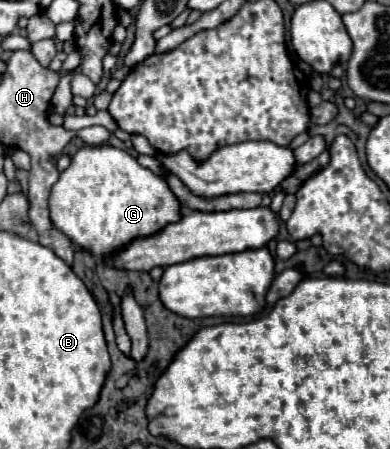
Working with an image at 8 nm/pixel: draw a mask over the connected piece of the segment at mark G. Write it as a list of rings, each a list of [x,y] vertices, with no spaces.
[[[85,146],[77,150],[69,168],[61,172],[59,180],[51,188],[49,210],[53,226],[61,230],[75,246],[89,250],[97,258],[123,248],[131,238],[155,234],[165,224],[181,218],[181,204],[167,188],[167,182],[155,176],[149,168],[143,168],[129,152],[115,146]]]

